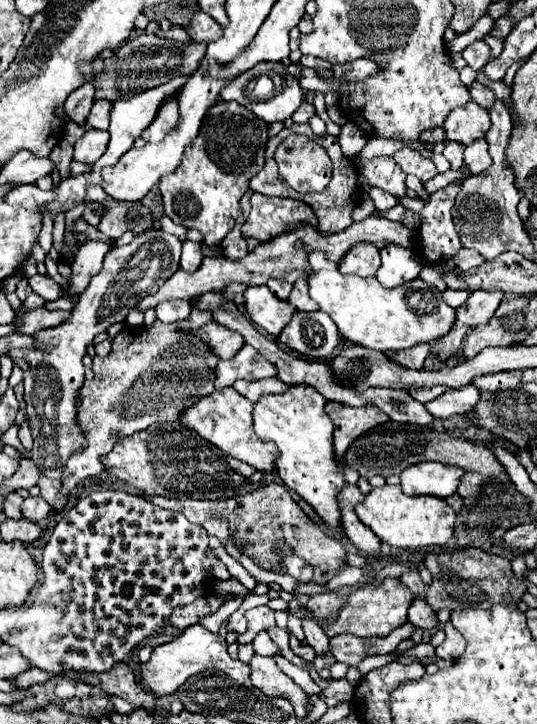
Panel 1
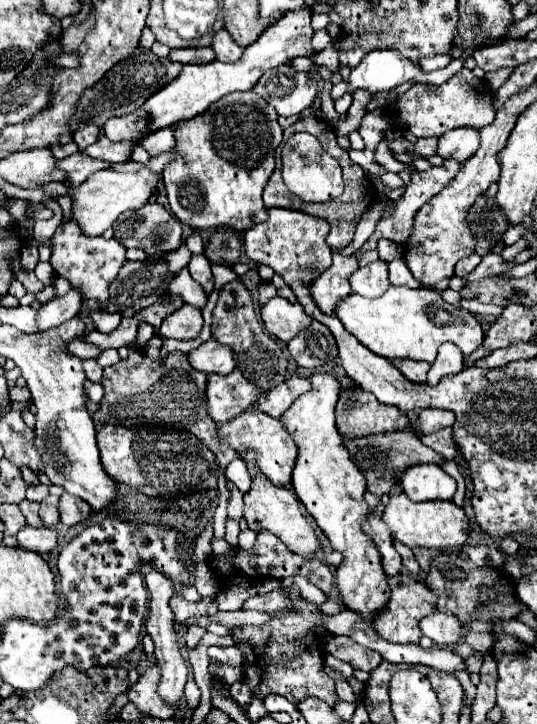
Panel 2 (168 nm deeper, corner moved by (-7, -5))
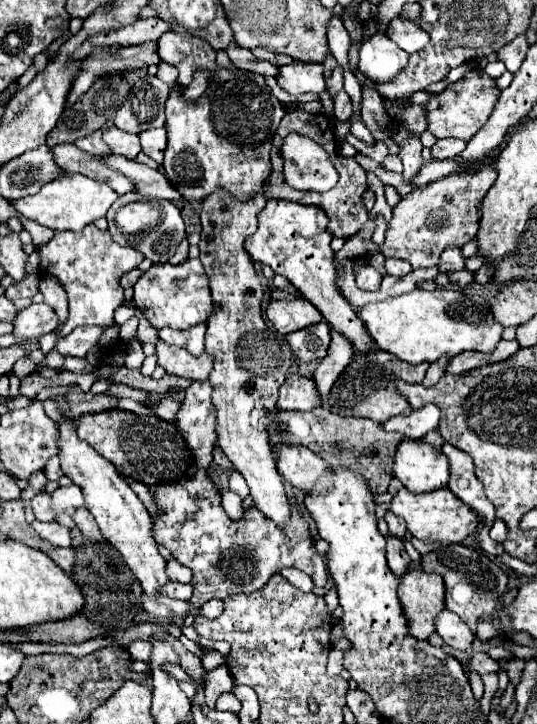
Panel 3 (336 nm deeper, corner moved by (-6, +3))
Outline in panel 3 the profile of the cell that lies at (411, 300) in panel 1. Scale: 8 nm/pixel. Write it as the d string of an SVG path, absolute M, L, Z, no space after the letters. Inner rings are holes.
M416 288L396 298L366 304L360 318L380 350L390 352L408 364L432 364L442 356L456 356L466 350L490 354L502 338L502 324L492 318L486 298L466 290L426 292Z

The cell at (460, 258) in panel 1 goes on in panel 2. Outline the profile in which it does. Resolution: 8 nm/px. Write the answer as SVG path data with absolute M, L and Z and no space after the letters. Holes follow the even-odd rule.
M471 254L469 258L459 260L459 264L455 266L455 276L459 276L459 278L467 278L467 276L477 268L479 262L481 262L481 258L479 258L477 254Z

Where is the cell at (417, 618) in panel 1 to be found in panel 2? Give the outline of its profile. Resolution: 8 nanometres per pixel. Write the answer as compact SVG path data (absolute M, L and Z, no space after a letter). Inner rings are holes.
M433 610L429 616L425 616L419 624L421 632L429 636L439 646L451 646L457 644L463 636L463 626L457 620L457 616L443 614L439 610Z

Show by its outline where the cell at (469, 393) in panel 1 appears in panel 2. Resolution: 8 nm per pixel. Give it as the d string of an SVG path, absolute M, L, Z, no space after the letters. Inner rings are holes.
M425 408L425 410L419 410L419 424L415 428L423 434L431 434L431 432L437 432L445 426L453 426L453 422L455 422L453 412Z

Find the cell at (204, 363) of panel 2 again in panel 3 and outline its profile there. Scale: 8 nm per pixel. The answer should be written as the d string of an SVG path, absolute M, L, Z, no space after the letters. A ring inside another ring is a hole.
M162 340L156 344L156 354L158 366L162 366L166 374L170 372L172 376L190 378L192 382L208 380L208 374L212 370L212 358L208 354L194 357L187 350L174 345L168 346Z

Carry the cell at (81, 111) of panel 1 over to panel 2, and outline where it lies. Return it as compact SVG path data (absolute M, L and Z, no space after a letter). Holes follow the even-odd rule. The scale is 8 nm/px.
M83 124L83 128L77 128L77 132L73 134L73 140L77 142L79 150L83 152L89 144L93 144L97 140L97 134L99 134L99 128L93 126L93 124Z

